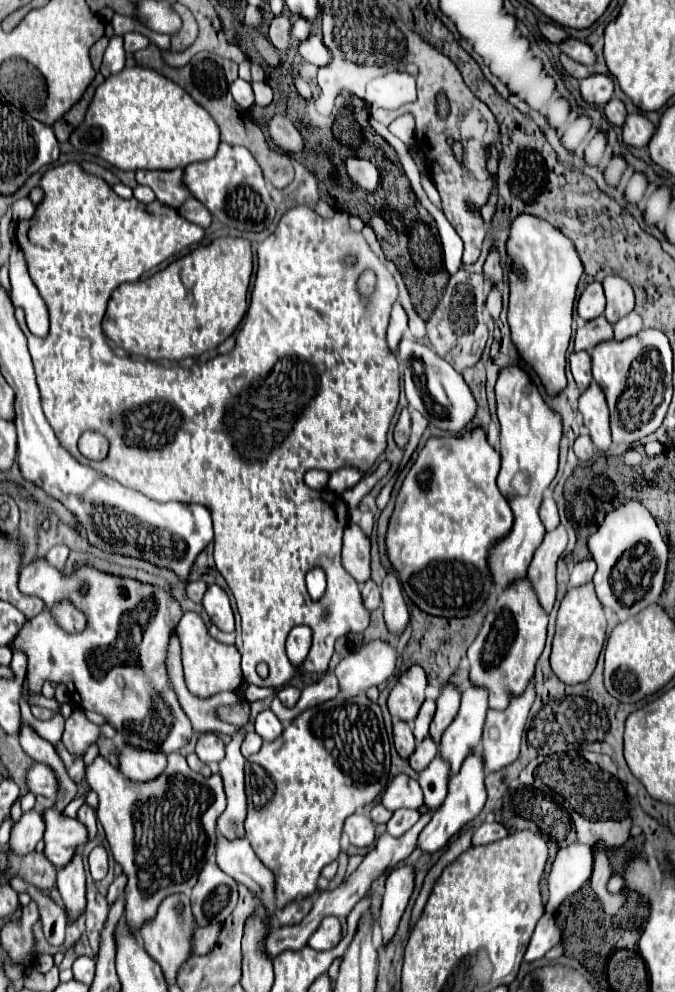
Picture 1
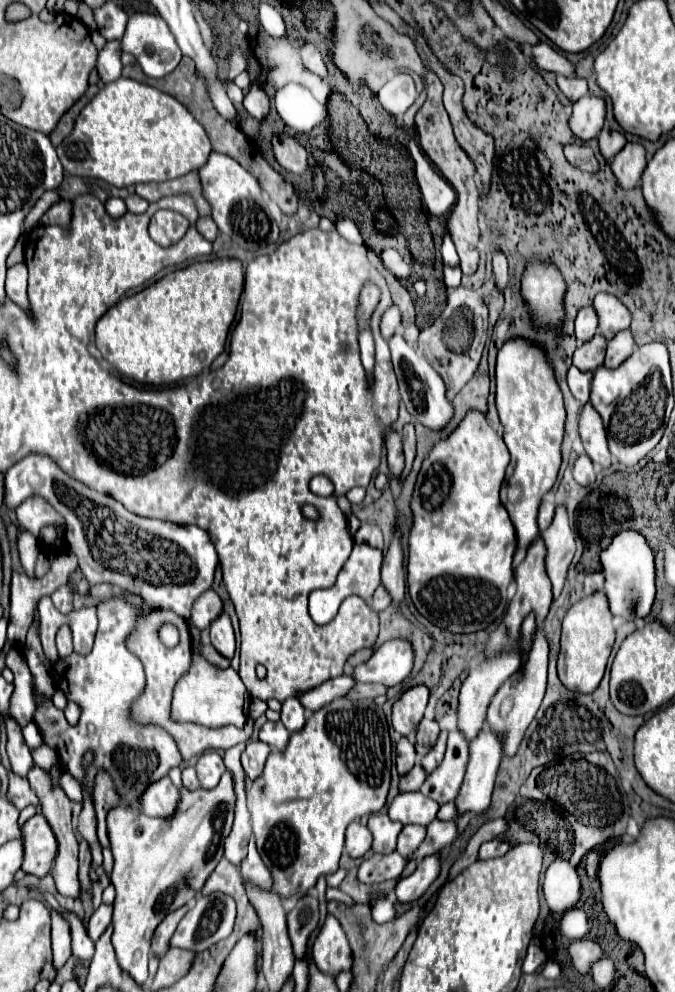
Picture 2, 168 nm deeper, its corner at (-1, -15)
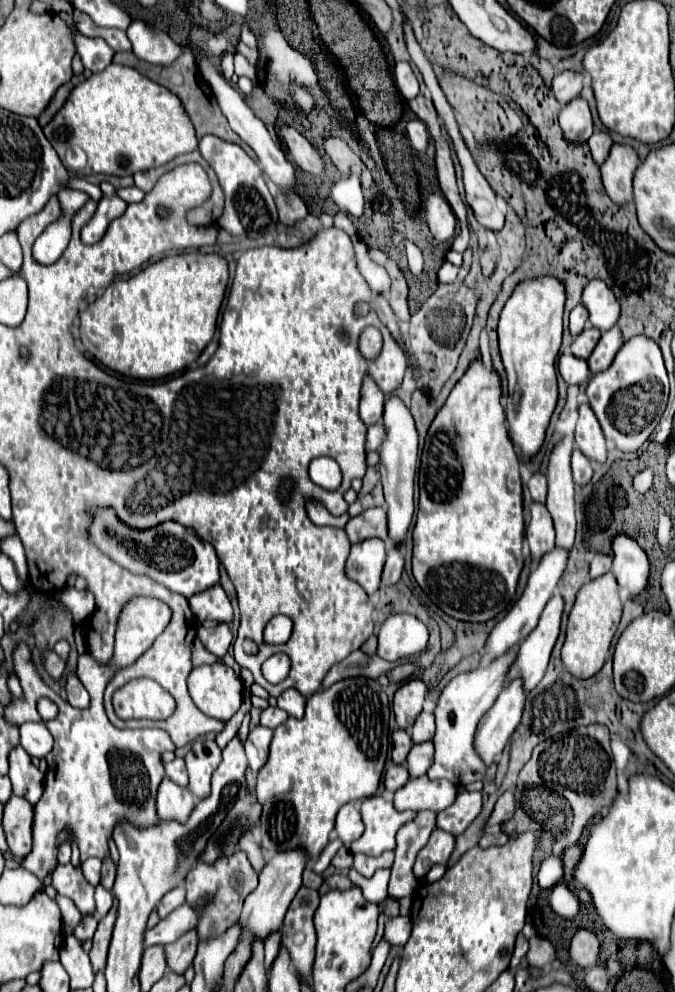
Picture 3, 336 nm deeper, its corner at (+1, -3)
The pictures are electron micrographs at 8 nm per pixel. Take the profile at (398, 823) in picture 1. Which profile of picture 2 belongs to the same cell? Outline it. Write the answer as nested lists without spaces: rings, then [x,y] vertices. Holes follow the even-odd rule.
[[[403,826],[399,840],[397,840],[397,852],[401,856],[409,856],[423,842],[423,836],[425,836],[423,826]]]

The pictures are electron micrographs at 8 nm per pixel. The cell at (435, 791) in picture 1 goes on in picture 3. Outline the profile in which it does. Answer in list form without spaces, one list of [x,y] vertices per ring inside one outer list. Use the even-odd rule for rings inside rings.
[[[517,646],[507,650],[503,656],[491,660],[489,664],[483,664],[471,672],[463,672],[455,676],[443,688],[435,708],[435,724],[437,724],[437,732],[433,738],[435,760],[427,772],[431,780],[445,778],[445,780],[453,780],[457,786],[467,786],[485,776],[487,766],[475,752],[475,730],[483,714],[493,706],[499,692],[505,688],[507,672],[515,662],[515,656],[517,656]]]

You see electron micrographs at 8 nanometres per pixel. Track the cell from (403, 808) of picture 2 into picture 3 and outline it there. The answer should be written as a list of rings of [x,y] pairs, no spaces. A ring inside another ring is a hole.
[[[419,776],[417,780],[409,780],[403,788],[395,792],[395,808],[397,810],[435,810],[441,812],[455,802],[457,786],[449,780],[429,780],[427,776]]]

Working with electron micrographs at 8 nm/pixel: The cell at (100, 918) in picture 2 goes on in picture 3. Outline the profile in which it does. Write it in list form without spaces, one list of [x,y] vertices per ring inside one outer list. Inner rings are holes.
[[[85,916],[85,922],[81,922],[77,928],[75,928],[75,938],[83,944],[85,940],[91,940],[93,938],[93,932],[95,932],[95,928],[97,928],[97,922],[99,922],[99,918],[97,916]]]

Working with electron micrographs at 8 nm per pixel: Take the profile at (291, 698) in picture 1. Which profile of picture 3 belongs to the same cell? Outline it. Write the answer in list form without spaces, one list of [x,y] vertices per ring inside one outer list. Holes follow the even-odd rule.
[[[289,688],[289,690],[285,690],[279,698],[277,698],[277,706],[281,708],[281,710],[285,710],[289,716],[293,716],[293,718],[301,718],[303,716],[303,708],[305,708],[305,698],[297,692],[297,690],[293,690],[293,688]]]

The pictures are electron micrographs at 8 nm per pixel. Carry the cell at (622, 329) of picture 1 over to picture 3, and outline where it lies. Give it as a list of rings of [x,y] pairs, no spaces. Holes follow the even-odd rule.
[[[613,326],[607,332],[603,332],[597,348],[593,350],[593,354],[587,360],[589,372],[597,374],[597,372],[607,370],[611,366],[615,354],[617,354],[617,350],[621,348],[621,344],[623,344],[623,338],[621,338],[621,330],[617,326]]]

